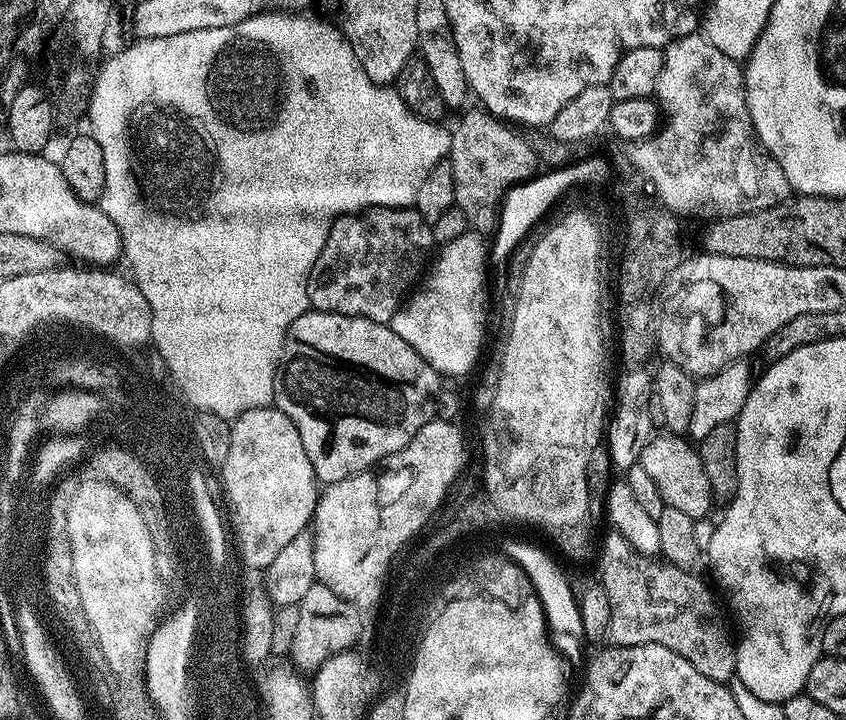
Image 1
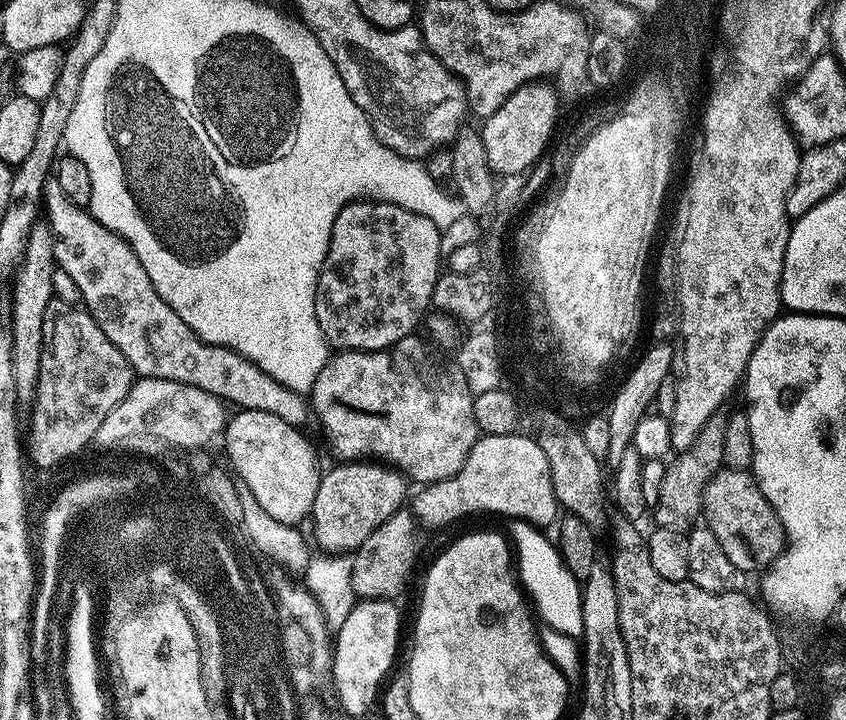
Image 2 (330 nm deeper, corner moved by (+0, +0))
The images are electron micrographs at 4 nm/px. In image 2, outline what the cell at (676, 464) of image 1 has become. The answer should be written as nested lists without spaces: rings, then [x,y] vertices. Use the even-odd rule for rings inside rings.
[[[721,467],[704,488],[702,520],[718,538],[723,553],[738,570],[747,574],[763,573],[784,550],[786,537],[784,527],[770,502],[756,485],[756,477],[743,468]]]

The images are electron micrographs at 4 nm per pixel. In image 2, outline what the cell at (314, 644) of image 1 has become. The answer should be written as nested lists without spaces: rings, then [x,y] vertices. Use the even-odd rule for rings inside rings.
[[[401,510],[394,513],[351,557],[352,586],[360,600],[391,600],[408,584],[412,576],[412,567],[416,564],[416,528],[417,521],[411,511]]]

